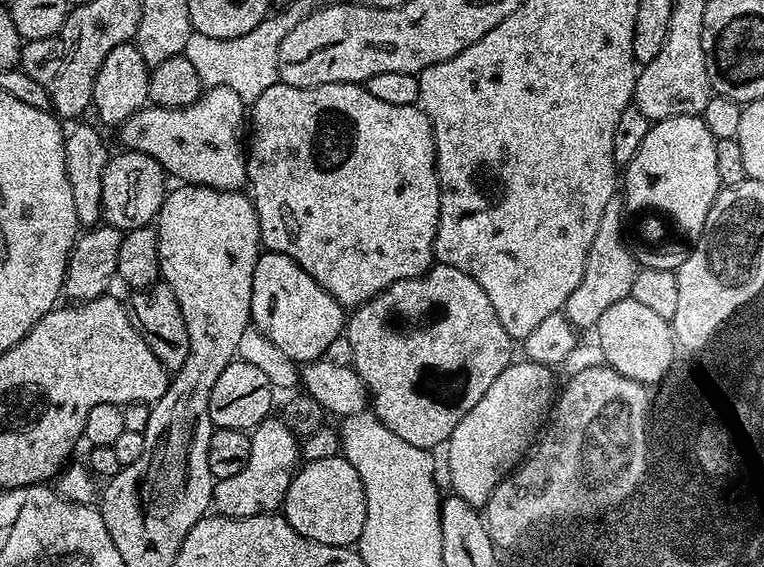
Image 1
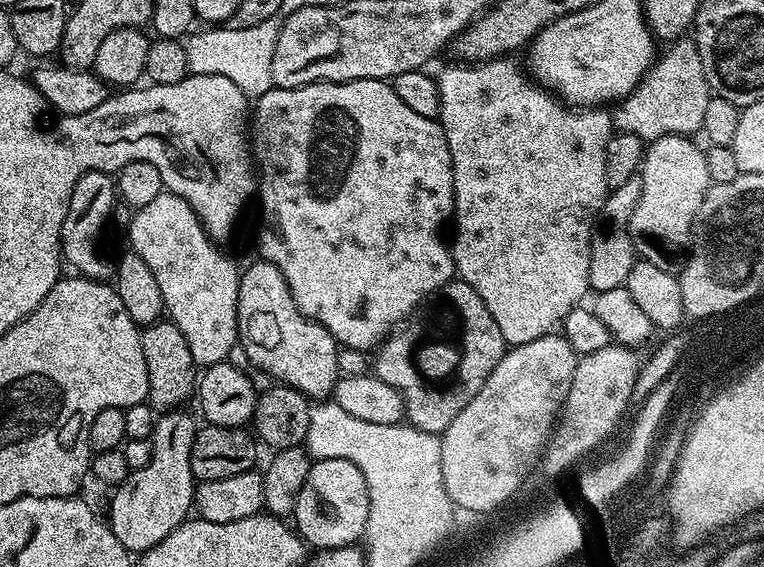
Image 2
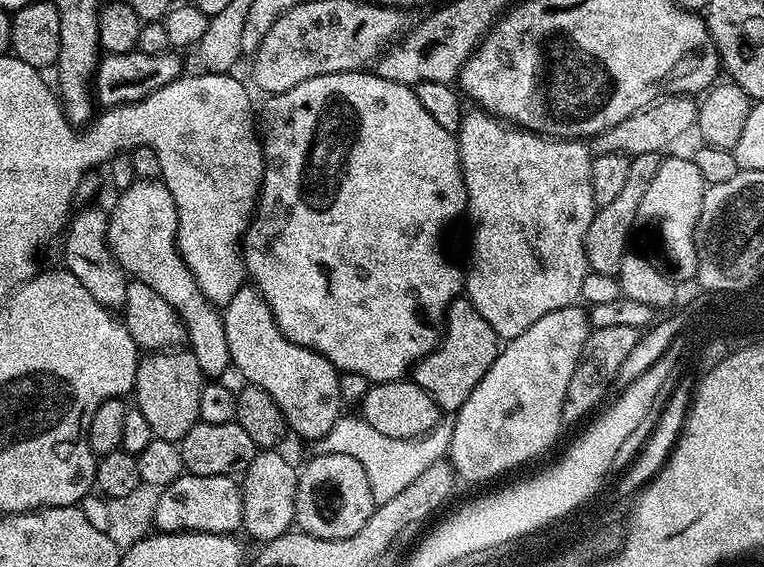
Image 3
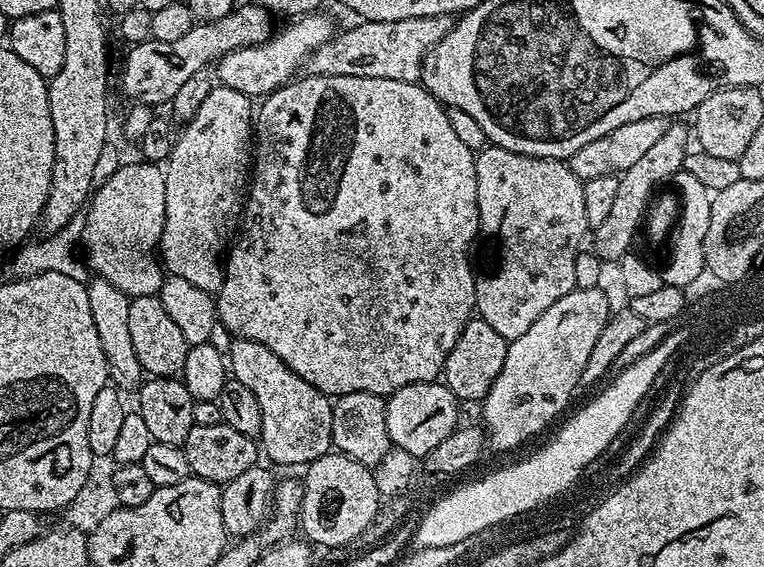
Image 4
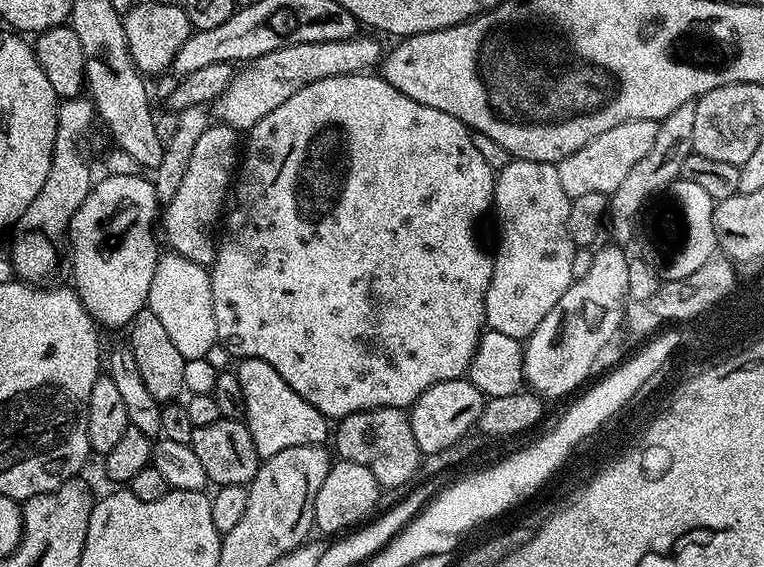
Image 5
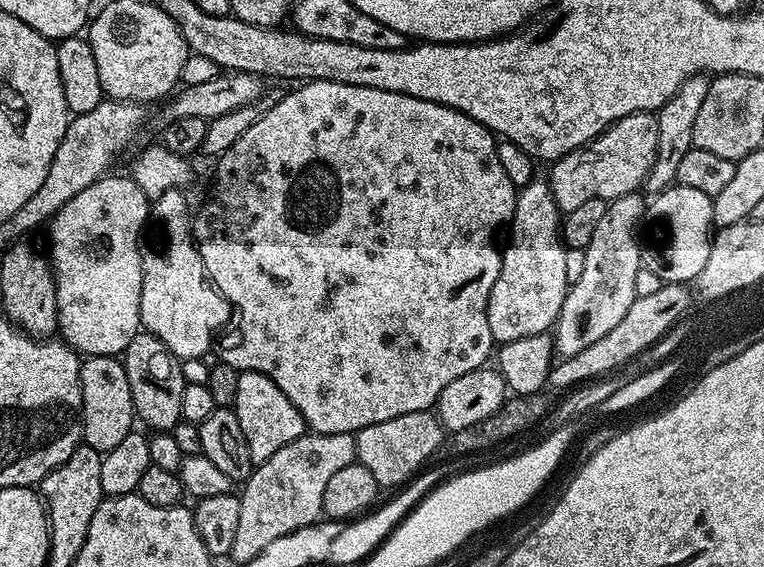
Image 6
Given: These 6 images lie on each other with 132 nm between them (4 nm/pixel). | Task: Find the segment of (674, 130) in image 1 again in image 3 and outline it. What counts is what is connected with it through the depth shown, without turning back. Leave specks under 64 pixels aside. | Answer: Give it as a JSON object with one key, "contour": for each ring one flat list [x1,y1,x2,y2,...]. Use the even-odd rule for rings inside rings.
{"contour":[[672,156,661,159,658,174,654,174,654,182,646,190,642,202,638,206,637,221,642,218,652,220,664,232,664,248,676,268,670,274,677,282,691,281,696,274,696,223,702,210,705,182,702,174,698,174,698,166,691,158]]}

